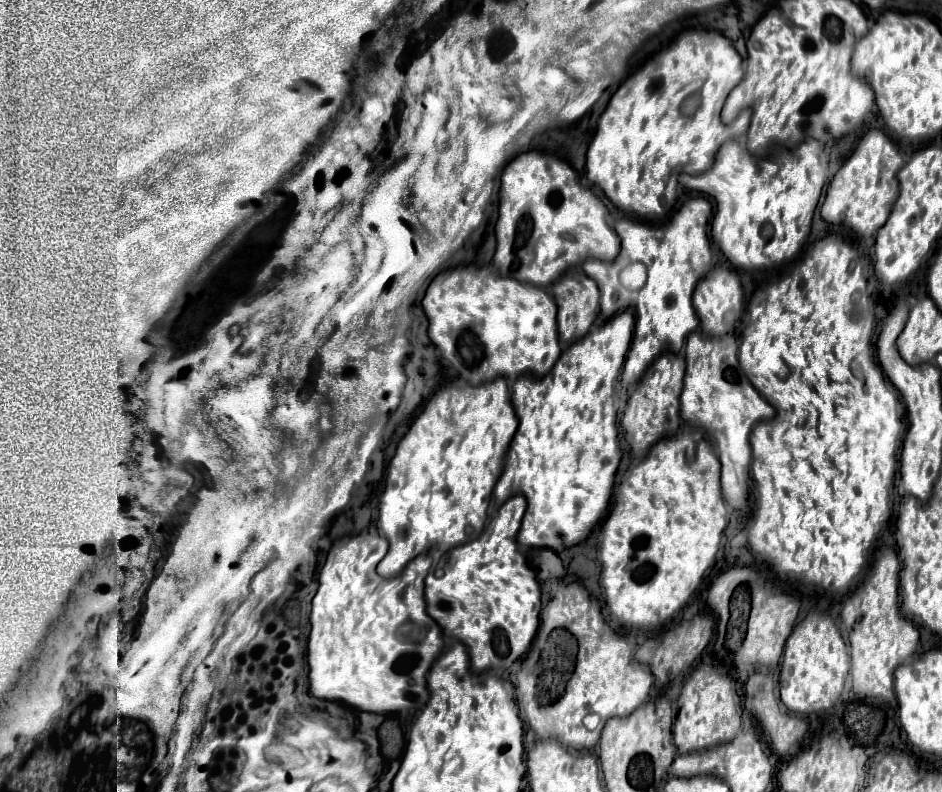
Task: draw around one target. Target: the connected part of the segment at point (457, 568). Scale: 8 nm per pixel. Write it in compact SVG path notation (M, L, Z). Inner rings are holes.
M522 495L508 499L476 541L442 553L434 565L434 577L426 577L428 615L446 637L454 637L466 647L474 673L508 669L526 655L538 631L540 585L516 543L524 511Z

